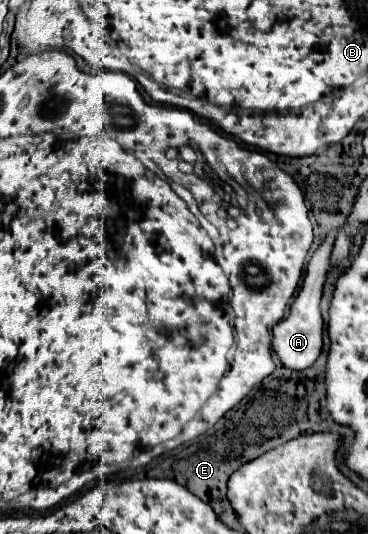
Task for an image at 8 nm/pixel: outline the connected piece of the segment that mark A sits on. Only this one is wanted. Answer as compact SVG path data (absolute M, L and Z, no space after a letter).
M331 230L325 240L317 246L315 254L309 260L307 266L307 276L305 282L299 290L299 294L295 296L291 308L289 308L289 316L285 320L281 320L275 328L273 328L273 350L279 356L279 360L295 372L301 372L305 368L309 368L321 354L321 346L323 346L323 318L321 318L321 310L319 310L319 300L323 294L323 284L329 272L329 258L333 252L333 244L335 244L335 236L337 232Z

